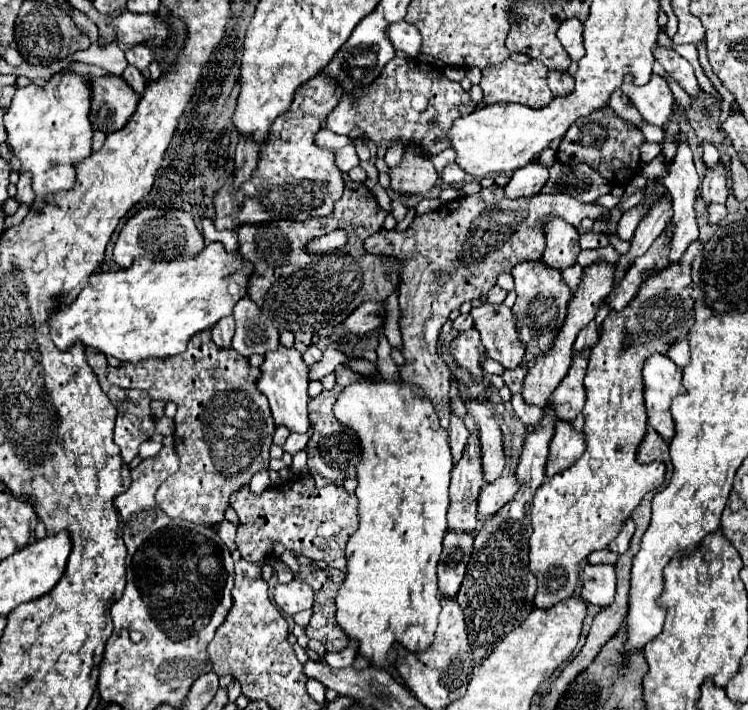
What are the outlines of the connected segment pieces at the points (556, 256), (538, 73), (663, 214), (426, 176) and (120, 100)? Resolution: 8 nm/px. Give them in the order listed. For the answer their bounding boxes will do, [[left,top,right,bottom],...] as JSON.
[[543,217,579,271],[481,59,553,109],[615,195,673,287],[389,149,437,193],[91,75,139,133]]

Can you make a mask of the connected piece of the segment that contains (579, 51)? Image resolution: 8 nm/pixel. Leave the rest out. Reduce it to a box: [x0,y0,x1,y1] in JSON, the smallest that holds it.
[557,19,585,61]

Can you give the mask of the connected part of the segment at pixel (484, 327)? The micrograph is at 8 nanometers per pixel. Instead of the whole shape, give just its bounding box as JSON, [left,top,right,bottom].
[471,305,527,369]

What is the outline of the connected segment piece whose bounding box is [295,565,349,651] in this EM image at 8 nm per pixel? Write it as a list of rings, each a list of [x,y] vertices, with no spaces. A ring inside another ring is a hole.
[[[301,565],[295,577],[307,579],[315,591],[313,617],[305,627],[307,635],[319,639],[327,651],[343,651],[349,643],[349,637],[339,629],[335,621],[335,597],[345,579],[345,573],[333,567],[317,569],[311,565]]]

